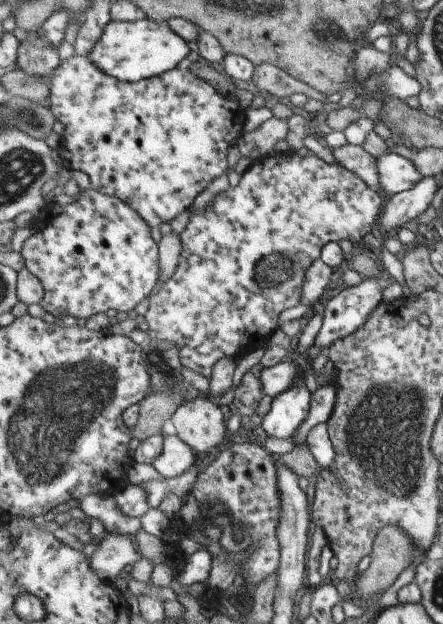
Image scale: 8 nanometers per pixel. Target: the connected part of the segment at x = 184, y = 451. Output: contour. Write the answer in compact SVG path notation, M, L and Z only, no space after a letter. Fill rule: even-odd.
M164 433L164 449L162 455L150 466L164 478L181 476L186 469L194 466L196 453L180 436Z

